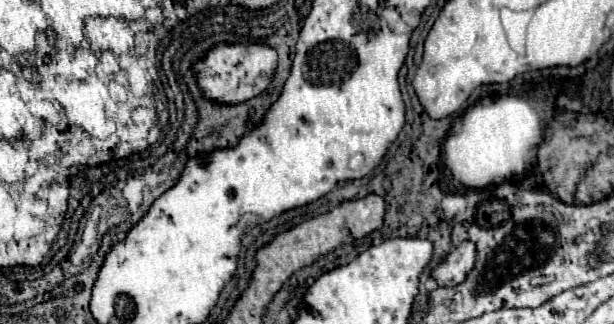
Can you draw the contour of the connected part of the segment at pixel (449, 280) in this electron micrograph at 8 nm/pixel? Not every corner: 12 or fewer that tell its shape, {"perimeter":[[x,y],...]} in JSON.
{"perimeter":[[470,241],[454,247],[432,279],[454,287],[474,267],[476,247]]}

